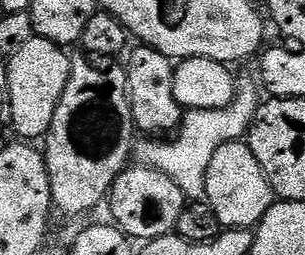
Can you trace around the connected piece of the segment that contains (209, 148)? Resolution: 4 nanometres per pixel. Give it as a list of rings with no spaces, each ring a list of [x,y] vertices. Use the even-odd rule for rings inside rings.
[[[240,89],[224,110],[188,110],[173,136],[166,140],[147,140],[139,150],[138,161],[144,166],[165,172],[165,176],[169,176],[169,180],[181,188],[184,199],[191,201],[192,198],[193,201],[202,203],[207,197],[205,180],[213,152],[217,152],[221,144],[240,141],[254,122],[256,109],[254,92]]]

